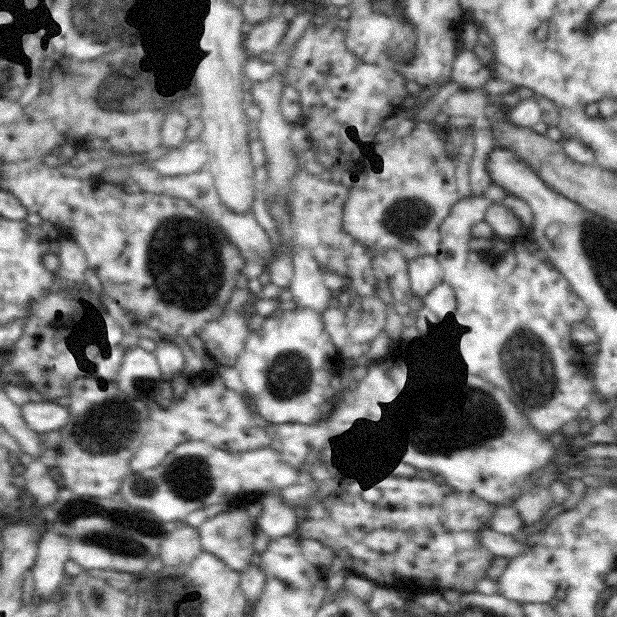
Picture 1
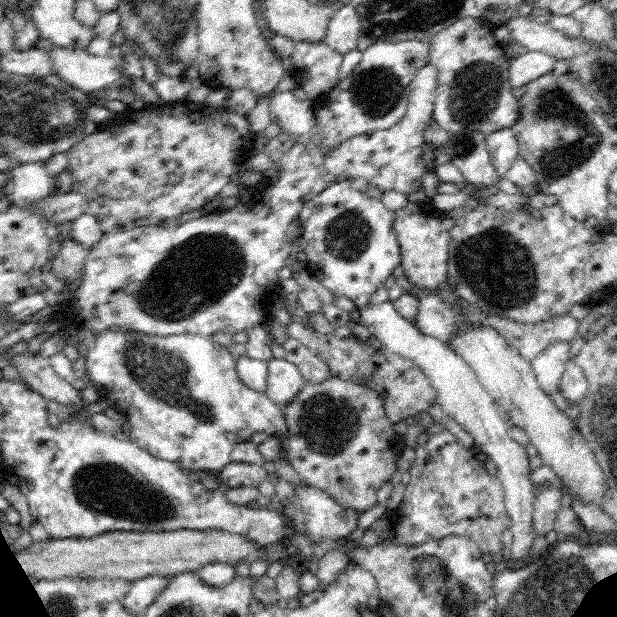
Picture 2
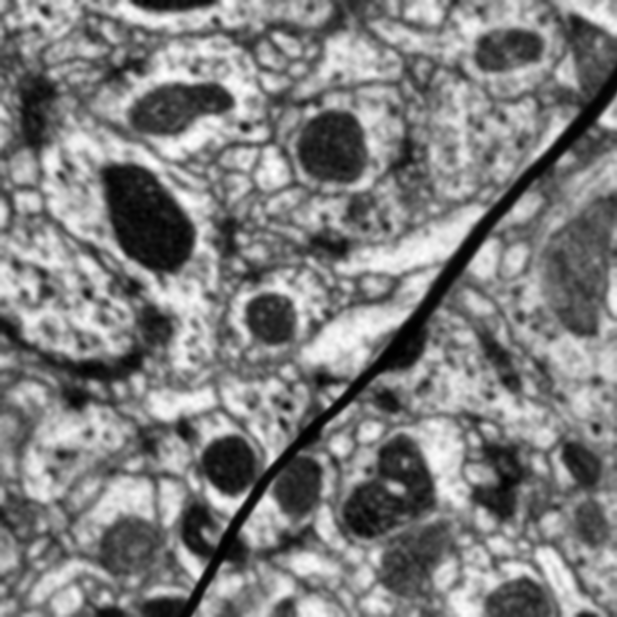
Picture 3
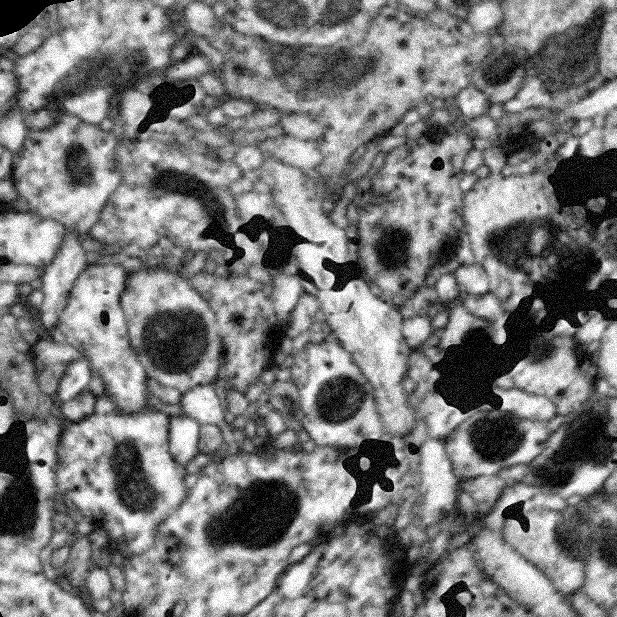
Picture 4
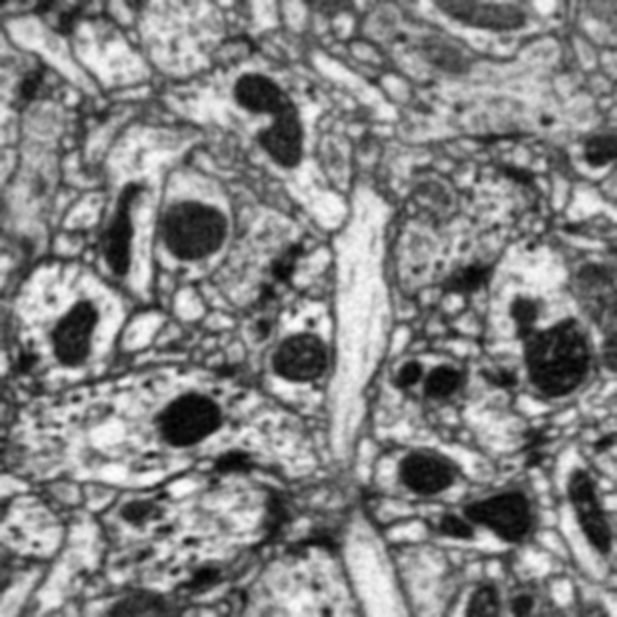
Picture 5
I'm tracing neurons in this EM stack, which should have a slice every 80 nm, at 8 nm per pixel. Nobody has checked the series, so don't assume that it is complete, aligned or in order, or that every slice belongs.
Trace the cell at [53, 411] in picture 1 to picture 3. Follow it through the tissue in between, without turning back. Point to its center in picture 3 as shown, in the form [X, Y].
[324, 526]

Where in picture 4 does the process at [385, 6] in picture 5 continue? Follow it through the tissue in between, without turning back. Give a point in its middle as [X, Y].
[359, 94]

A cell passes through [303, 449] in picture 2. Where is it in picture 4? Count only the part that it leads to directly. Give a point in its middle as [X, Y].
[173, 330]

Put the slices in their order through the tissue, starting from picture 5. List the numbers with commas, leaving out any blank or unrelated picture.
5, 4, 3, 2, 1

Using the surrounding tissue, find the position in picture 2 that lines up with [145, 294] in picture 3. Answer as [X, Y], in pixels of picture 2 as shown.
[225, 205]

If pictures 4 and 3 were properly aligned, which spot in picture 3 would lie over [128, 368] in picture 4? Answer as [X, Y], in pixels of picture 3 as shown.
[299, 101]

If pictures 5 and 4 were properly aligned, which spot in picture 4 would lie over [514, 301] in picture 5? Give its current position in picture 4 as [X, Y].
[498, 245]

